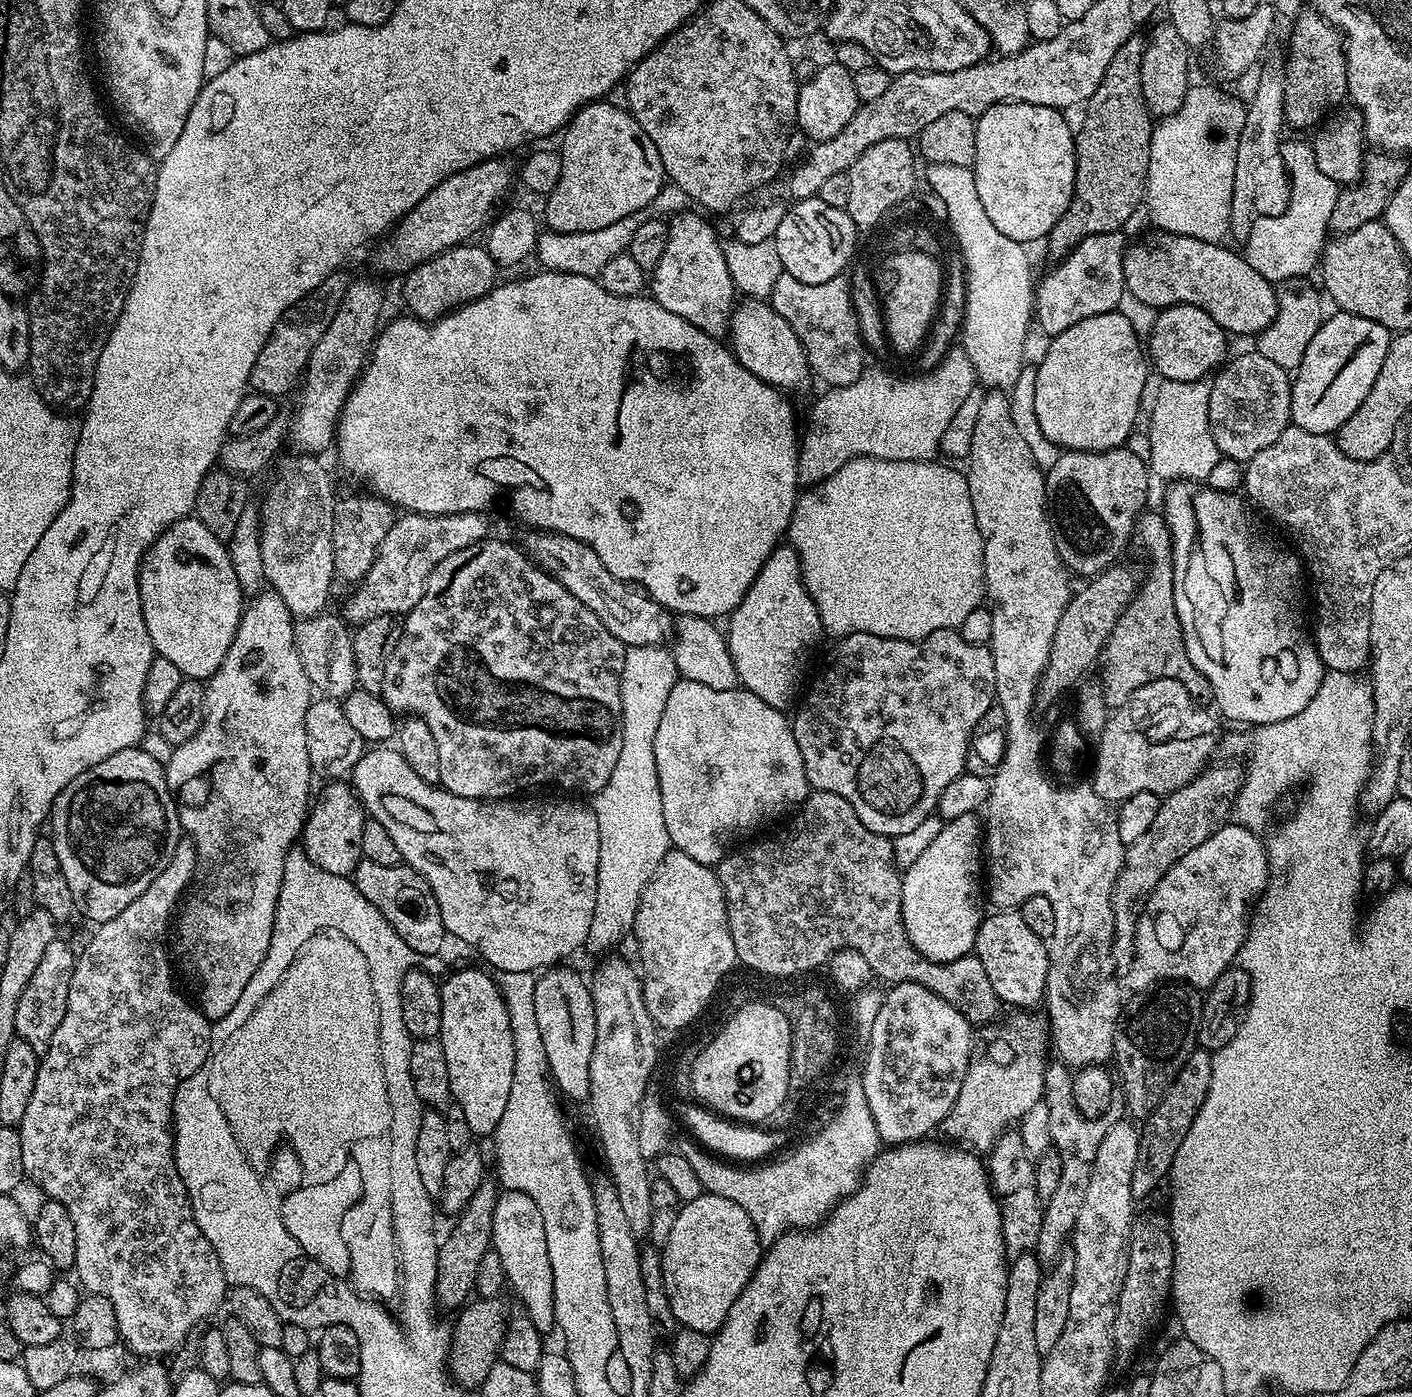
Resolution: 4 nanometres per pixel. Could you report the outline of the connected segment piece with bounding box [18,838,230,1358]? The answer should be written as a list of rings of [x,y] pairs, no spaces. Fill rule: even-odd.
[[[181,838],[174,854],[170,854],[170,862],[162,866],[162,874],[118,914],[118,918],[110,918],[105,924],[95,929],[90,946],[81,956],[76,957],[74,978],[70,978],[70,998],[66,998],[66,1015],[58,1022],[58,1030],[54,1030],[54,1038],[50,1038],[50,1046],[38,1066],[38,1078],[34,1081],[34,1094],[26,1106],[26,1114],[22,1114],[22,1122],[18,1125],[22,1138],[22,1166],[25,1177],[33,1180],[45,1193],[49,1200],[62,1202],[74,1221],[74,1234],[78,1238],[78,1254],[74,1269],[75,1279],[85,1293],[102,1298],[110,1298],[114,1305],[114,1314],[118,1317],[120,1340],[136,1358],[164,1358],[175,1350],[186,1337],[186,1332],[196,1323],[205,1323],[207,1316],[212,1316],[225,1303],[230,1291],[230,1285],[222,1270],[222,1262],[218,1262],[218,1254],[214,1254],[214,1246],[206,1242],[206,1234],[194,1219],[194,1210],[188,1197],[186,1186],[176,1169],[176,1159],[172,1153],[174,1133],[172,1130],[172,1103],[174,1094],[186,1078],[196,1075],[209,1063],[210,1047],[213,1043],[212,1024],[203,1016],[195,1003],[183,991],[176,989],[172,981],[174,968],[170,963],[170,952],[164,949],[164,935],[169,935],[170,921],[181,903],[186,889],[191,885],[196,872],[196,851],[191,840]]]

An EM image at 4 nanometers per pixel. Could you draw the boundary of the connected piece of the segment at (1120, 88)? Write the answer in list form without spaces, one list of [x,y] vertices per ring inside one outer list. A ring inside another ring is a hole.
[[[1137,34],[1118,46],[1118,54],[1114,54],[1110,66],[1106,66],[1098,90],[1086,101],[1084,121],[1080,128],[1078,124],[1075,133],[1076,177],[1070,206],[1066,206],[1066,214],[1058,218],[1046,237],[1053,261],[1063,260],[1078,242],[1094,234],[1120,232],[1145,199],[1154,117],[1142,94],[1140,63],[1144,41],[1145,37]]]

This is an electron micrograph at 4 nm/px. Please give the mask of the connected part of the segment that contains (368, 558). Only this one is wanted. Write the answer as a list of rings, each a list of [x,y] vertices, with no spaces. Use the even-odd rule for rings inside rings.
[[[375,494],[348,496],[337,499],[332,531],[332,561],[339,579],[359,582],[378,554],[380,544],[390,534],[390,526],[397,518],[393,505]]]

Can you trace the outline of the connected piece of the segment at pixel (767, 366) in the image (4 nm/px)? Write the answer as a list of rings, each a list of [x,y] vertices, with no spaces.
[[[755,298],[741,299],[732,310],[731,336],[730,347],[736,359],[750,374],[762,378],[762,382],[781,390],[807,386],[810,369],[802,342],[798,342],[798,334],[790,330],[790,322],[777,314],[771,303]]]

